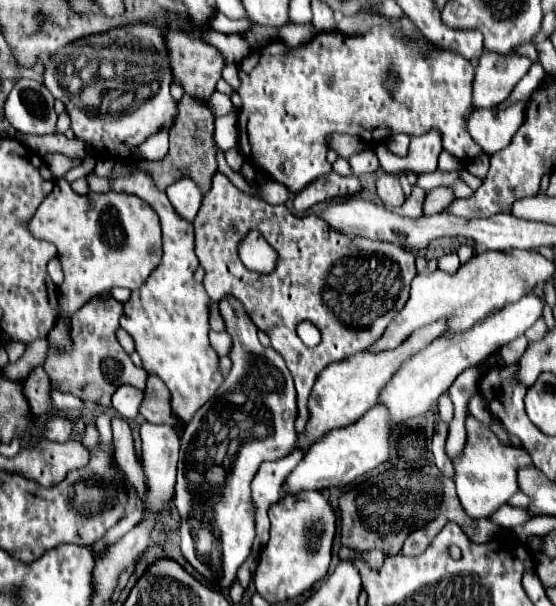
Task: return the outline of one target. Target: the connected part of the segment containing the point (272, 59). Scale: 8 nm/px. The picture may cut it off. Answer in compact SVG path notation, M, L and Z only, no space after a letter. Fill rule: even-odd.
M405 16L391 18L385 26L375 26L363 36L323 32L301 48L289 48L287 44L275 40L259 50L253 50L253 54L239 64L239 96L243 100L243 106L237 114L239 150L249 164L261 168L271 180L287 186L287 190L293 194L303 190L321 174L331 172L331 164L327 162L327 140L335 132L357 136L365 144L379 144L397 132L421 136L429 130L439 130L443 138L443 150L451 152L463 162L471 162L481 154L481 148L467 132L473 76L475 66L469 60L457 52L441 50L431 44ZM389 68L397 72L393 96L385 88Z

